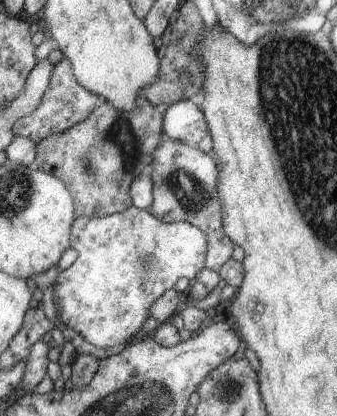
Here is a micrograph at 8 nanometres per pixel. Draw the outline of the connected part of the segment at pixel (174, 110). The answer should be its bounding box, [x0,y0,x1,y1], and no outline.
[162,101,210,149]

